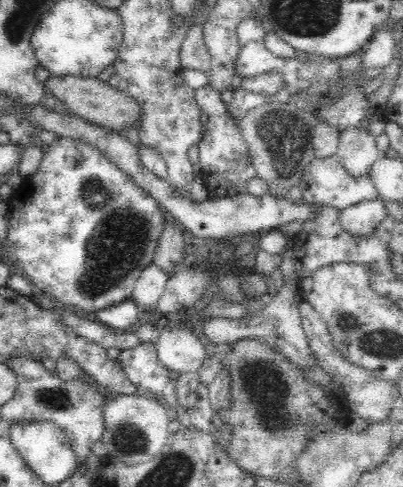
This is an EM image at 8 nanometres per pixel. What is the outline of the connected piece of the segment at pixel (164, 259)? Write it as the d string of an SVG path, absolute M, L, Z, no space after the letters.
M169 218L157 240L157 247L153 256L153 262L171 277L173 268L177 263L183 261L183 228L173 218Z

